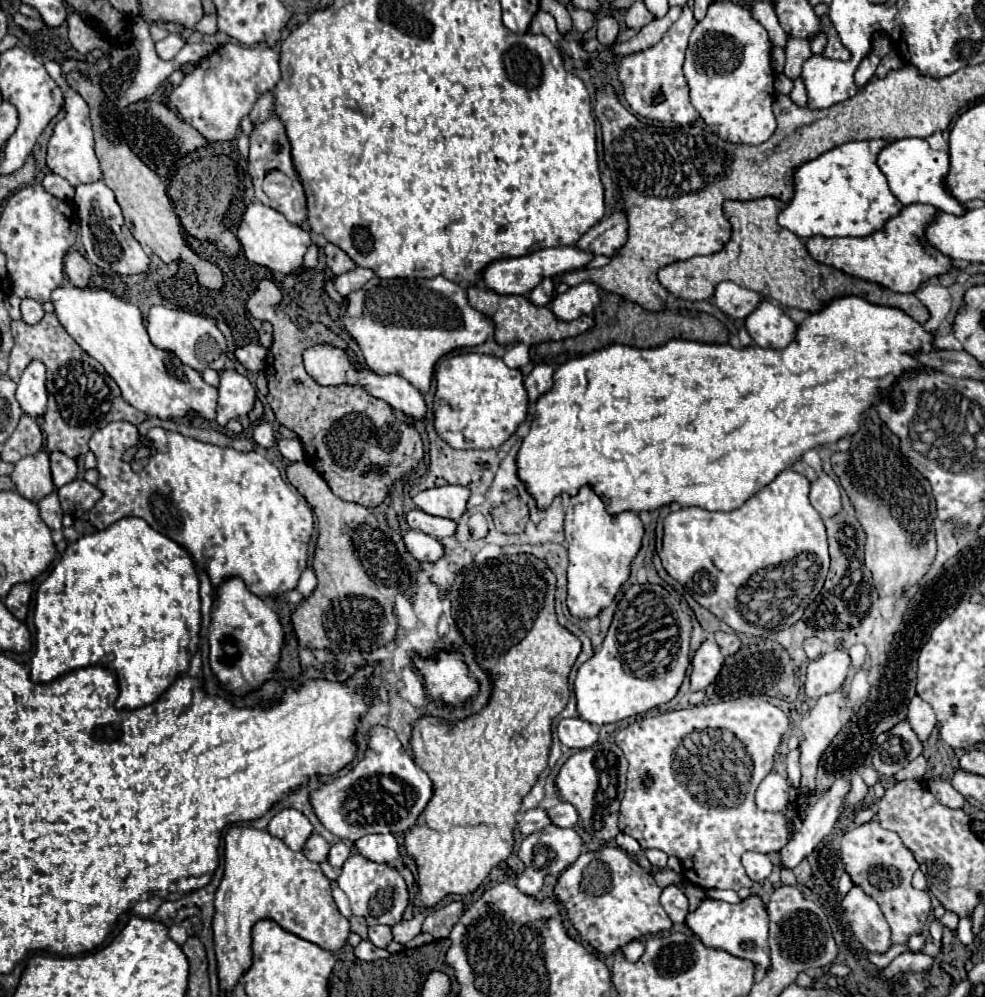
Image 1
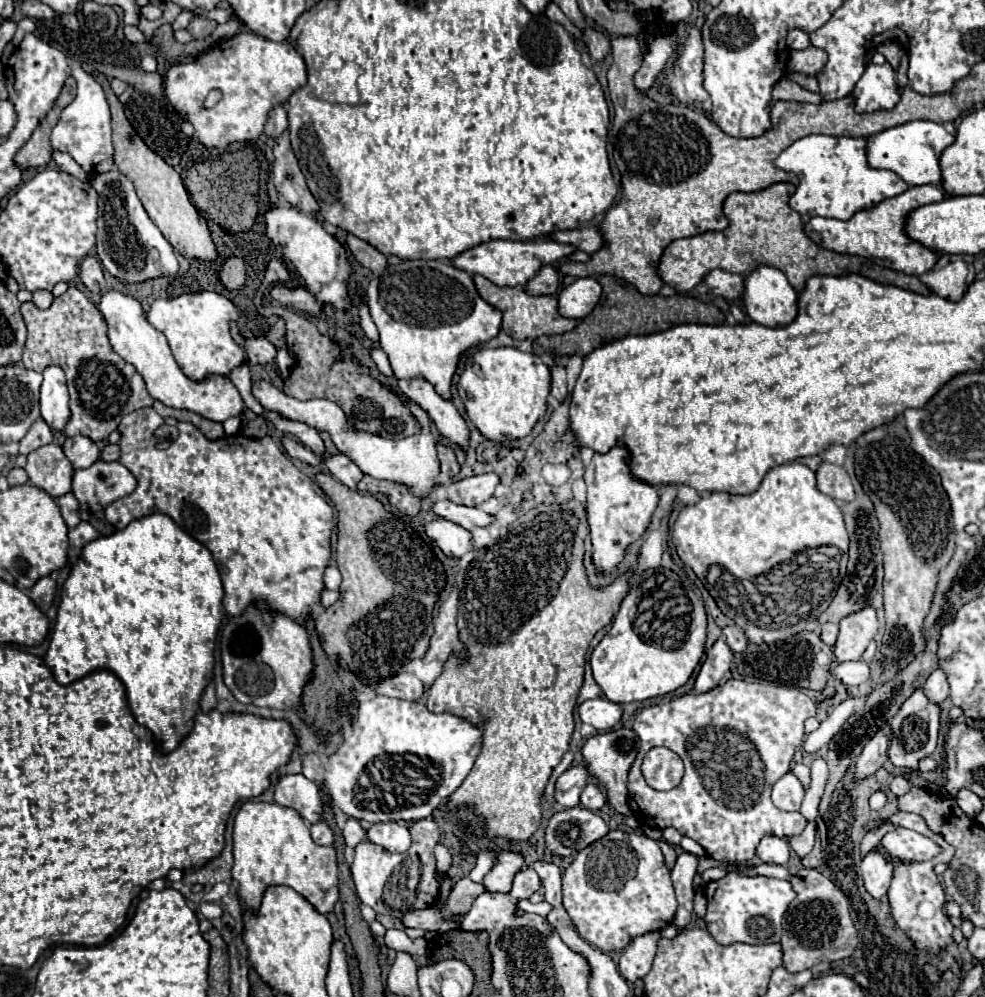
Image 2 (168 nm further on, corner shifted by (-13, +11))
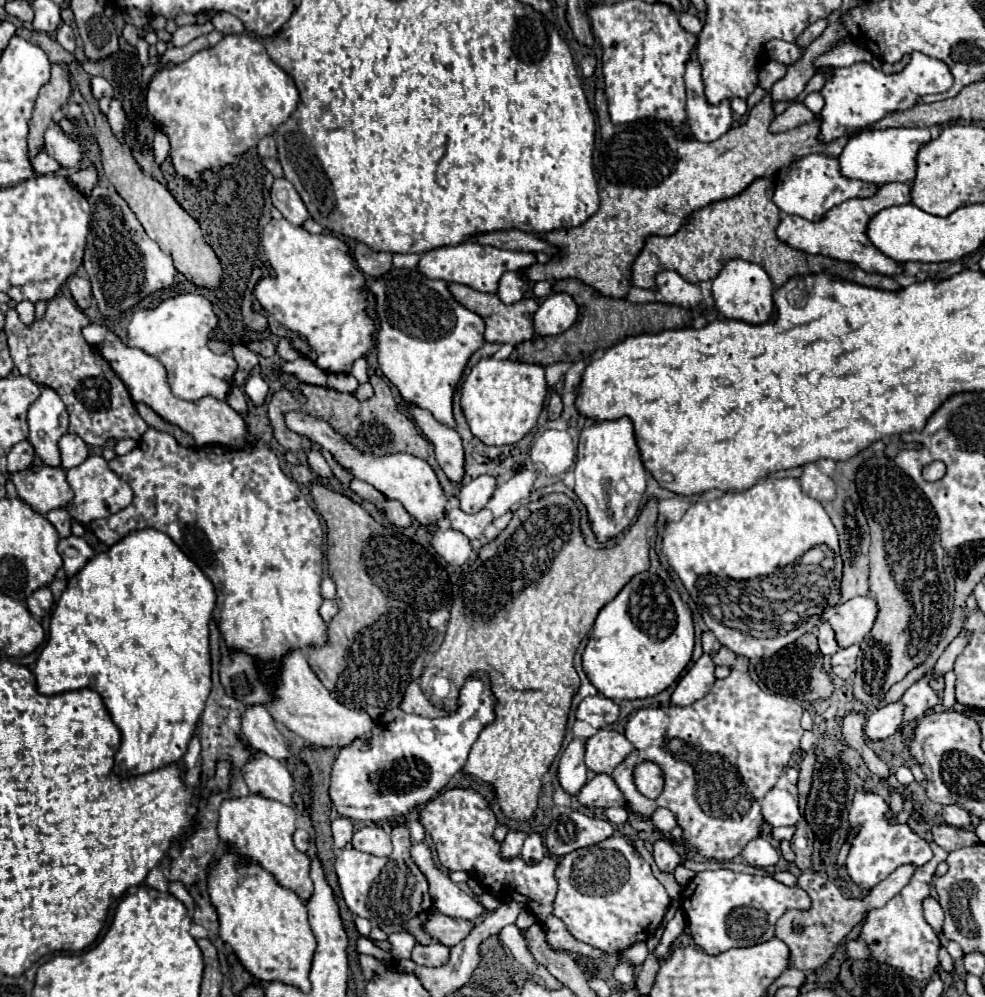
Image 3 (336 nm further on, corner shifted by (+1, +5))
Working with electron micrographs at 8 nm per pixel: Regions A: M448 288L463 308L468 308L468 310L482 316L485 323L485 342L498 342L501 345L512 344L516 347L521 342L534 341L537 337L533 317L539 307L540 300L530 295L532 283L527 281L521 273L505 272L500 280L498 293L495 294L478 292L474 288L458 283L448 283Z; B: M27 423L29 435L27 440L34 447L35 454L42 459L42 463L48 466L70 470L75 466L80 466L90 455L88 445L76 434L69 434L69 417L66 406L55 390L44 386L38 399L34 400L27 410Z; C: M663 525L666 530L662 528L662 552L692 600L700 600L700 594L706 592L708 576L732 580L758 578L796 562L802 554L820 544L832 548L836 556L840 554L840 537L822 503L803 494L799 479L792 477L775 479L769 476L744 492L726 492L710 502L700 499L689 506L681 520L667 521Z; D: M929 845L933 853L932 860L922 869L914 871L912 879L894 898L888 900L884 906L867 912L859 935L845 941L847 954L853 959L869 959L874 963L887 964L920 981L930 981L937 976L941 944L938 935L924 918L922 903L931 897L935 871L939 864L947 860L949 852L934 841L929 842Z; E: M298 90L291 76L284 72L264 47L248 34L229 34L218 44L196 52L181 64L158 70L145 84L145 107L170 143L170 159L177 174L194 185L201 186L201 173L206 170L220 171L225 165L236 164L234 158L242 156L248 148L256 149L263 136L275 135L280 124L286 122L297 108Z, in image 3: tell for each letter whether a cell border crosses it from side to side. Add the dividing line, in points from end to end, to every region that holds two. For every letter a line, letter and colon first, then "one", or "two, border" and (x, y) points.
A: two, border (497, 293), (505, 303), (513, 303), (524, 296), (530, 295)
B: two, border (67, 433), (57, 442), (60, 458), (59, 467)
C: one
D: one
E: one

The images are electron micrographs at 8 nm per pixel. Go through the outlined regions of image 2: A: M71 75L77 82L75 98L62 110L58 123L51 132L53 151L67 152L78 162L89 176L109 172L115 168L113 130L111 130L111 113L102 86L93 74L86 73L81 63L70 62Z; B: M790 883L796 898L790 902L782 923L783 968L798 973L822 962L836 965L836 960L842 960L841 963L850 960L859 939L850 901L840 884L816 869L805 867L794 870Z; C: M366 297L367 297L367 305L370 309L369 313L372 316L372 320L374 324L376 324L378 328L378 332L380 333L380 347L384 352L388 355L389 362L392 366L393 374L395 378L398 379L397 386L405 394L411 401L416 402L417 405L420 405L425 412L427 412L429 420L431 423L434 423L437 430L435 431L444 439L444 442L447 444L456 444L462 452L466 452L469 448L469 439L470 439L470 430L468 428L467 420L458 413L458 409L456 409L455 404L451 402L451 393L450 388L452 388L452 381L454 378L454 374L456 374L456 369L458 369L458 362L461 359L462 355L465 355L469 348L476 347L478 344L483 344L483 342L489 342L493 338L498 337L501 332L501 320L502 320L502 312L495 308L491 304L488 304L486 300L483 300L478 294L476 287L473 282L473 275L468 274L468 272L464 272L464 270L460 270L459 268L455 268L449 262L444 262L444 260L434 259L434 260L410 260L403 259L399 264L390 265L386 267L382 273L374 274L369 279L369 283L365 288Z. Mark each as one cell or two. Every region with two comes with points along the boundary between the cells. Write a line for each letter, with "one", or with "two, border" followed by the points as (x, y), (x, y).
A: one
B: one
C: two, border (398, 379), (411, 377), (425, 379), (439, 395), (450, 400)

